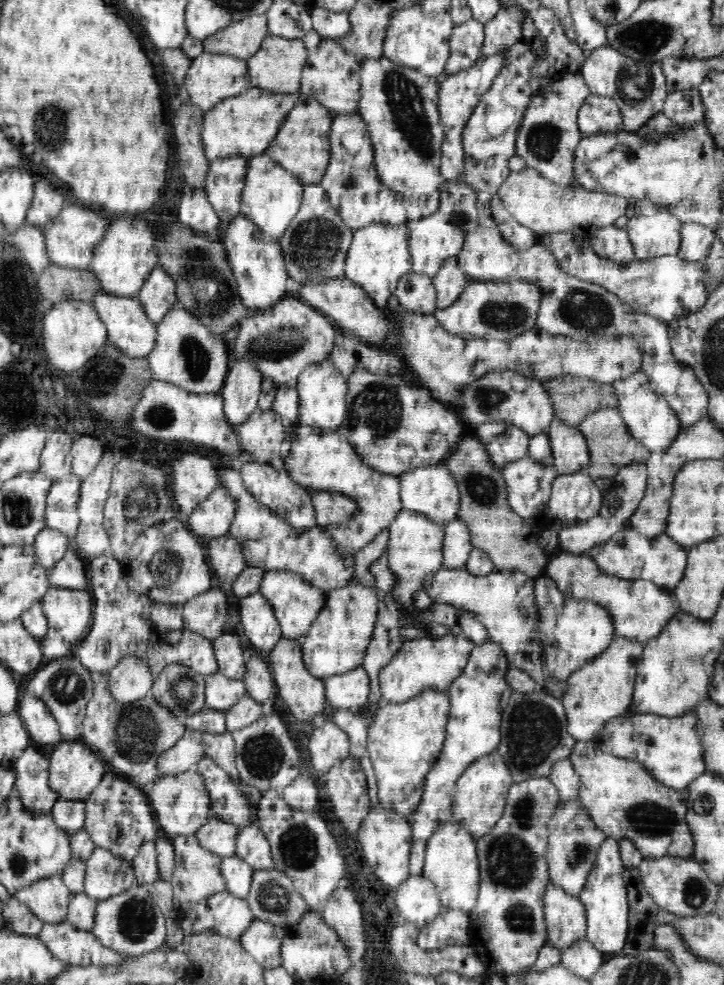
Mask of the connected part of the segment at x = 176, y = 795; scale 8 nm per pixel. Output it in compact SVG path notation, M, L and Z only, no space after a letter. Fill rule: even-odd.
M196 768L180 774L162 775L158 782L150 786L150 792L145 793L150 798L150 805L154 808L154 812L158 812L159 828L166 830L166 834L172 838L195 835L197 830L213 817L205 778Z

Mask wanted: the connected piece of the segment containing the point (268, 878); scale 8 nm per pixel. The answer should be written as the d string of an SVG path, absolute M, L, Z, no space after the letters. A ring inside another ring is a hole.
M278 869L254 871L247 901L256 919L287 927L308 911L292 880Z

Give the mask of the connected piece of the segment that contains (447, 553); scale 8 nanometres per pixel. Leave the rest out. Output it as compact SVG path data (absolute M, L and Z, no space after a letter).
M460 518L443 525L444 548L443 566L447 569L458 569L467 563L470 551L473 549L468 525Z

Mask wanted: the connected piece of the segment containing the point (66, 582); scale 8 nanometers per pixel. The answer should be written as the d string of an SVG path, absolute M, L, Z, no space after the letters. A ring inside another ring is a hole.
M71 547L49 571L49 582L51 586L59 586L60 589L89 590L87 570L88 561Z

